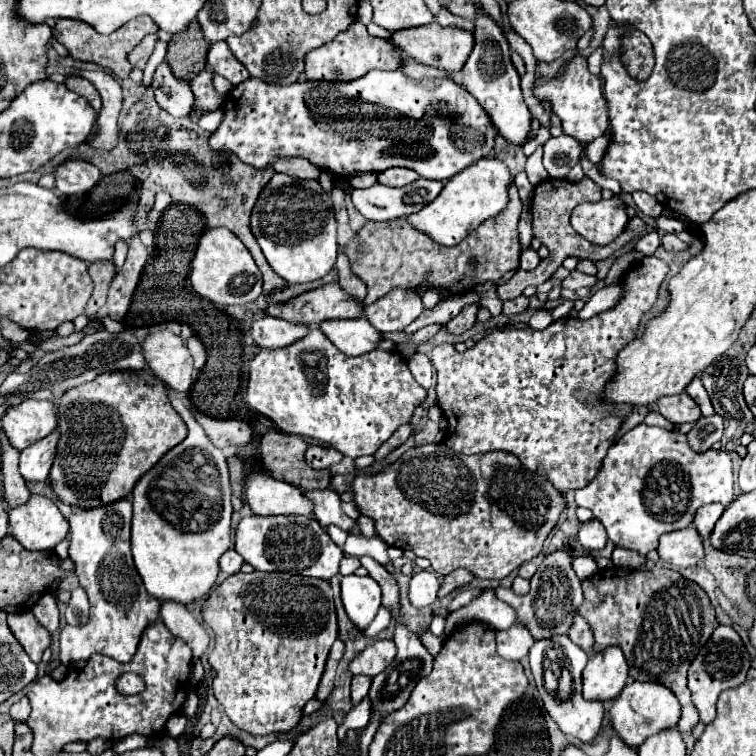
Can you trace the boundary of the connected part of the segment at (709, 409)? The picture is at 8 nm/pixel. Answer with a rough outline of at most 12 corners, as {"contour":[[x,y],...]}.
{"contour":[[698,377],[686,393],[698,403],[704,417],[714,415],[710,397]]}

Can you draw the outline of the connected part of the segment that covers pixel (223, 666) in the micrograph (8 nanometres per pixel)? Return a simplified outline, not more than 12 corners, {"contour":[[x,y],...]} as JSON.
{"contour":[[234,573],[206,599],[212,689],[252,735],[316,697],[326,579]]}

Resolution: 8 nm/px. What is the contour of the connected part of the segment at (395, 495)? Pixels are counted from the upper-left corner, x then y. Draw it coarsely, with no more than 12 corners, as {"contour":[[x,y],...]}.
{"contour":[[516,455],[356,475],[386,545],[504,579],[566,507]]}

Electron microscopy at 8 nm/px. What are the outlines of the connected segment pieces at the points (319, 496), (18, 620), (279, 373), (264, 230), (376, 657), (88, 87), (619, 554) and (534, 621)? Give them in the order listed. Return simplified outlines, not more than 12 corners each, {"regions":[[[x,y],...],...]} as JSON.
{"regions":[[[302,489],[314,503],[322,527],[338,525],[360,535],[356,521],[344,515],[336,491]],[[30,611],[8,615],[8,627],[34,663],[50,633]],[[318,329],[250,363],[248,405],[374,455],[426,401],[398,351]],[[274,173],[250,229],[288,283],[336,263],[334,207],[318,179]],[[376,641],[354,657],[354,675],[376,677],[396,657],[394,641]],[[82,77],[64,81],[70,91],[86,97],[96,115],[100,113],[100,95],[90,81]],[[616,547],[612,561],[616,567],[638,569],[646,557],[630,549]],[[570,555],[544,557],[530,591],[496,587],[534,639],[566,633],[582,603]]]}

